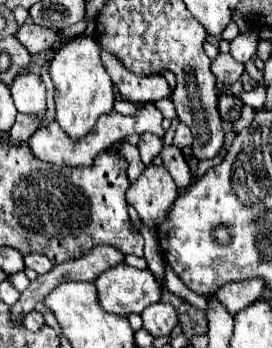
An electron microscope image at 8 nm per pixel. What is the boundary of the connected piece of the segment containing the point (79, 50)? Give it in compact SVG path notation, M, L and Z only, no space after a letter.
M77 34L67 44L63 44L63 48L59 48L51 60L51 78L55 84L55 120L73 140L91 132L97 118L113 110L115 88L107 68L101 62L99 46L93 36Z

